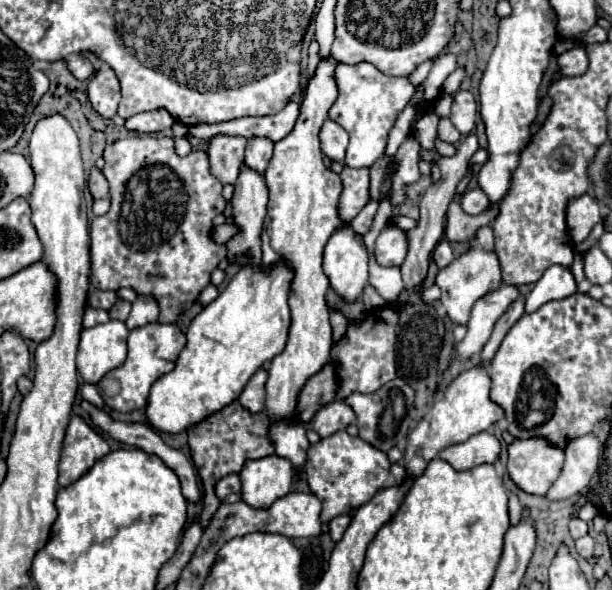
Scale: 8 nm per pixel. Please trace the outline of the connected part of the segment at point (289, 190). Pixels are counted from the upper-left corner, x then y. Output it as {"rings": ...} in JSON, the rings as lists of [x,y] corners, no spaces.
{"rings":[[[331,56],[321,58],[313,78],[307,82],[305,96],[301,102],[301,114],[289,136],[275,142],[273,158],[265,172],[265,182],[269,188],[267,218],[263,226],[263,270],[271,272],[279,262],[285,262],[293,272],[289,288],[289,308],[291,326],[285,350],[271,360],[269,380],[267,380],[267,400],[265,414],[271,418],[269,438],[275,444],[275,454],[289,458],[295,468],[305,466],[309,440],[305,436],[307,426],[289,426],[287,420],[293,416],[297,394],[309,376],[319,372],[329,362],[329,350],[333,344],[329,308],[325,302],[325,292],[329,288],[329,278],[321,268],[323,246],[329,236],[341,226],[339,218],[339,194],[343,182],[339,174],[323,164],[319,130],[327,120],[329,108],[335,104],[339,88],[335,82],[335,60]]]}

